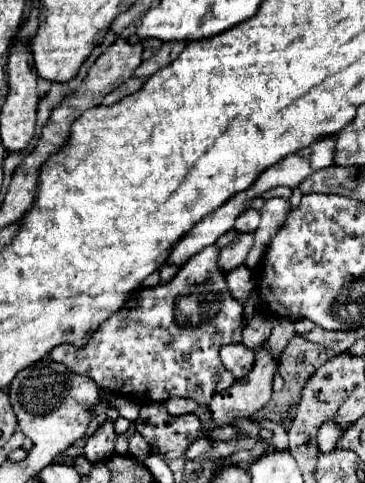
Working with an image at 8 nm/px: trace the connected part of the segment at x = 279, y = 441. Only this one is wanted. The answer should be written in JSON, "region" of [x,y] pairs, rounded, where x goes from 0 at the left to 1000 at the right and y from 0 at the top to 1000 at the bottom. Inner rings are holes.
{"region":[[[712,870],[704,880],[712,886],[742,888],[742,892],[748,892],[751,903],[745,909],[745,919],[756,932],[786,932],[786,913],[792,913],[789,896],[775,888],[767,878],[745,872]]]}

